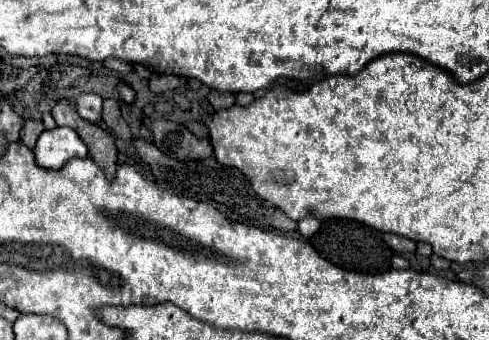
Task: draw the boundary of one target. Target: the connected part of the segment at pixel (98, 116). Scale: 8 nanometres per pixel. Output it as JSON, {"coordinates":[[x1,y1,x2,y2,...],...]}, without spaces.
{"coordinates":[[80,94,76,98,76,110,84,120,88,120,92,124,98,124,98,126,104,126,102,98,98,94]]}

